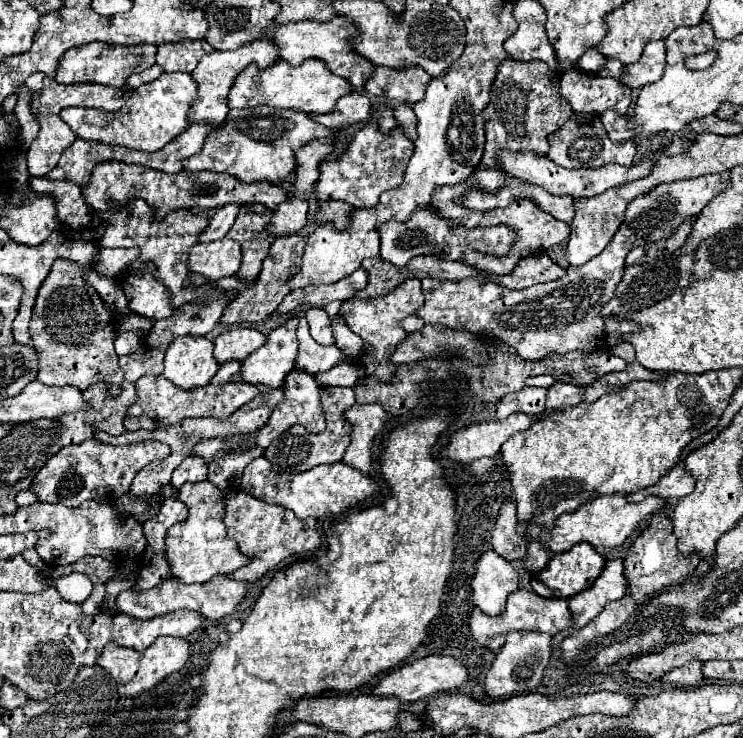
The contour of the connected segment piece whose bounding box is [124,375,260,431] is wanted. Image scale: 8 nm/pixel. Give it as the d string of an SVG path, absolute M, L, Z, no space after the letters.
M162 375L140 377L140 381L136 383L136 389L138 389L138 399L130 407L130 411L124 419L124 427L130 431L168 427L180 419L186 419L186 417L230 417L230 413L234 413L242 405L250 403L254 397L260 397L260 391L250 383L232 381L222 387L206 385L202 389L184 391L184 389L178 389L176 385L172 385L170 381L166 381Z

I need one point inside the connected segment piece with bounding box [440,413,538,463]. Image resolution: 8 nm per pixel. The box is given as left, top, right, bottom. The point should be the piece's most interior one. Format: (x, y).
(485, 438)

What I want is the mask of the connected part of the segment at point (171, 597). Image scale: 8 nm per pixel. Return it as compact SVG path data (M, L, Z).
M218 575L214 579L210 579L208 583L194 583L194 585L182 585L182 581L174 581L174 579L166 579L160 585L148 589L148 591L122 591L118 595L118 609L122 609L122 613L132 615L132 617L140 617L140 619L148 619L148 617L156 617L156 615L164 615L164 613L172 613L172 611L180 611L180 609L192 609L202 613L208 619L220 619L226 615L232 615L236 605L244 599L246 589L248 589L248 581L236 581L228 575Z

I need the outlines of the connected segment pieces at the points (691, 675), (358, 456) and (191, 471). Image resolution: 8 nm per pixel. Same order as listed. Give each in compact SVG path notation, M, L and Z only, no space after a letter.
M694 661L694 665L684 665L682 669L672 669L660 677L662 683L674 683L676 687L692 687L702 681L702 663Z
M354 405L344 417L352 423L350 445L342 457L342 463L358 469L364 475L372 473L372 447L374 437L384 429L390 415L380 405Z
M186 457L172 473L172 485L176 489L188 481L206 481L206 461L202 457Z

